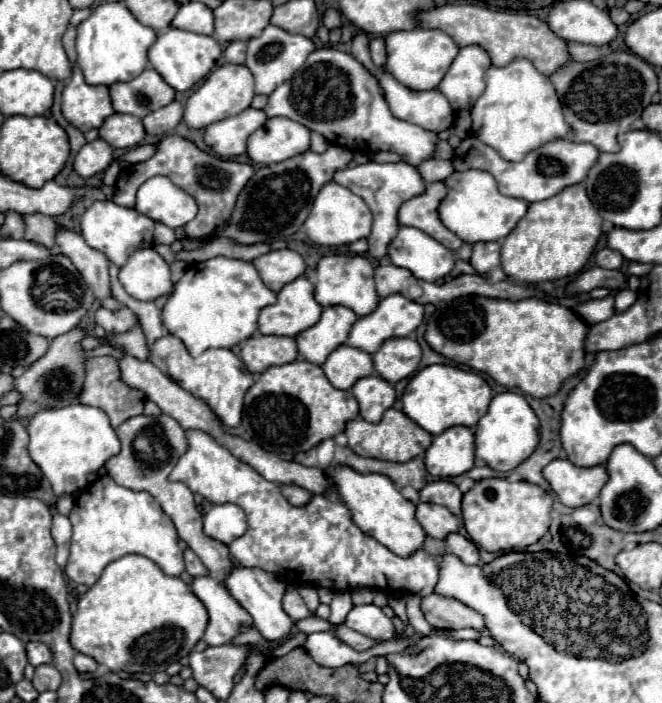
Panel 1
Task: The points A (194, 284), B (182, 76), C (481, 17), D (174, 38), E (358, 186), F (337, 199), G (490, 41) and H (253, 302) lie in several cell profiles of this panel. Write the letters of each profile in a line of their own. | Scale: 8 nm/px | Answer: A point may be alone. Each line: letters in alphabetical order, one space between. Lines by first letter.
A H
B D
C G
E
F

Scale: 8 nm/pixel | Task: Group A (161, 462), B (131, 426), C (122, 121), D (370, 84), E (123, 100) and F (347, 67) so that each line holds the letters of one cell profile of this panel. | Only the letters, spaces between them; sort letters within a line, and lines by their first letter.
A B
C
D F
E

